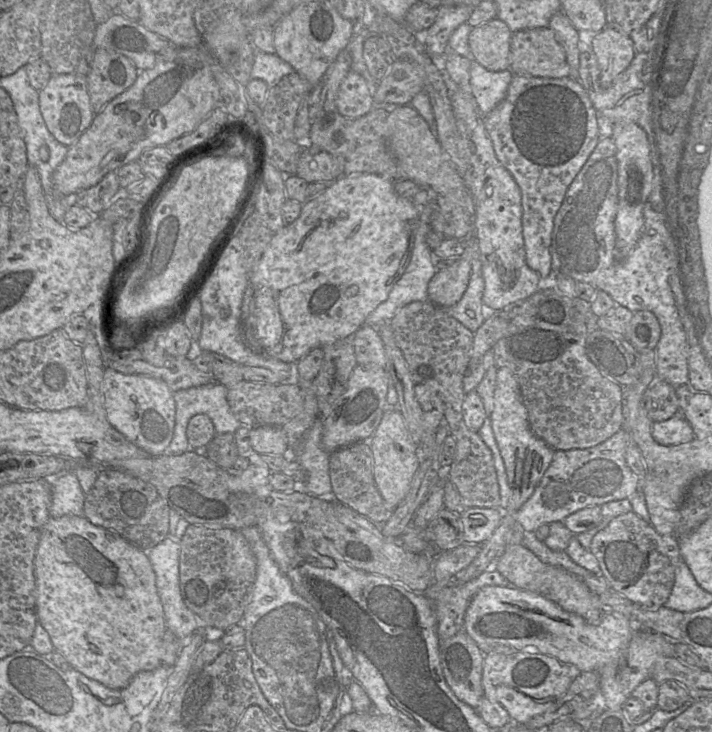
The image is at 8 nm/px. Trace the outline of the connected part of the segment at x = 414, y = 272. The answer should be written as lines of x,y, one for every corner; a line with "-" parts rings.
430,202
420,208
420,226
416,230
415,246
413,248
411,260
400,279
391,289
387,299
379,304
374,311
372,311
365,319
363,325
376,326
383,323
391,323
391,319
397,312
408,303
414,301
429,301
427,287
433,275
439,271
432,263
431,251
432,249
426,243
426,235
432,230
430,226
431,214
437,208
436,202

